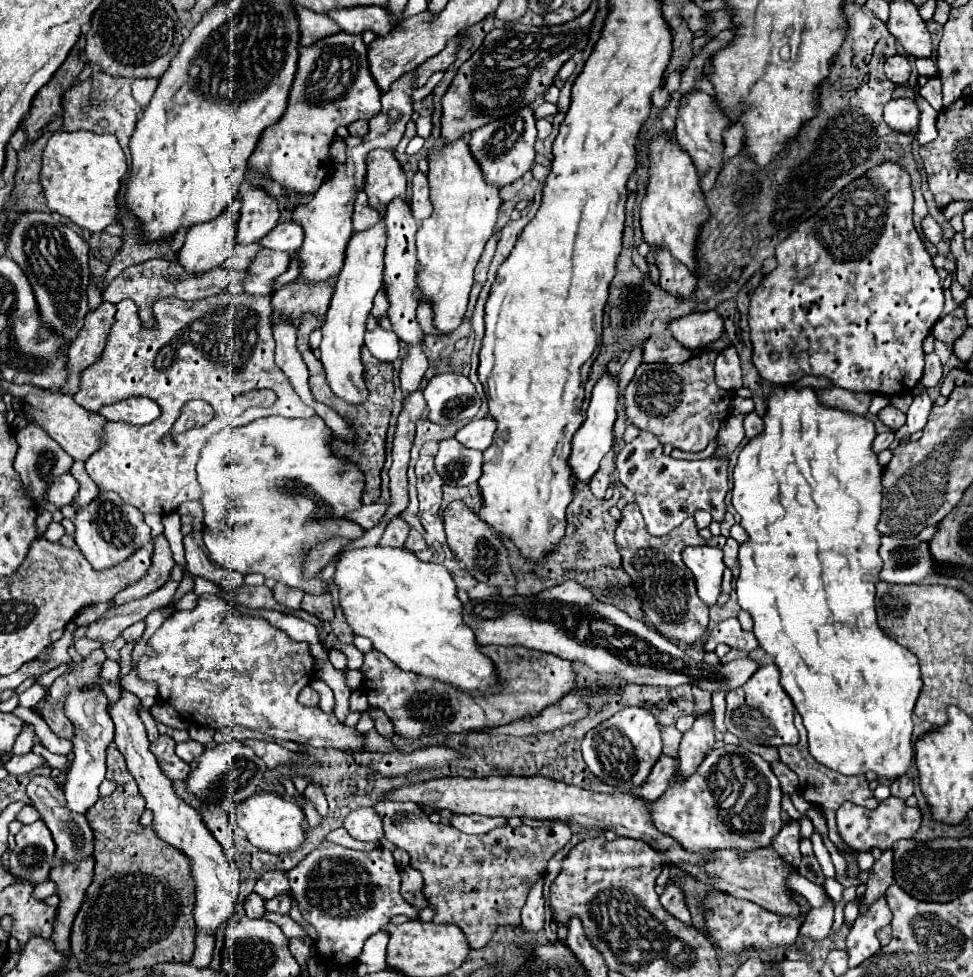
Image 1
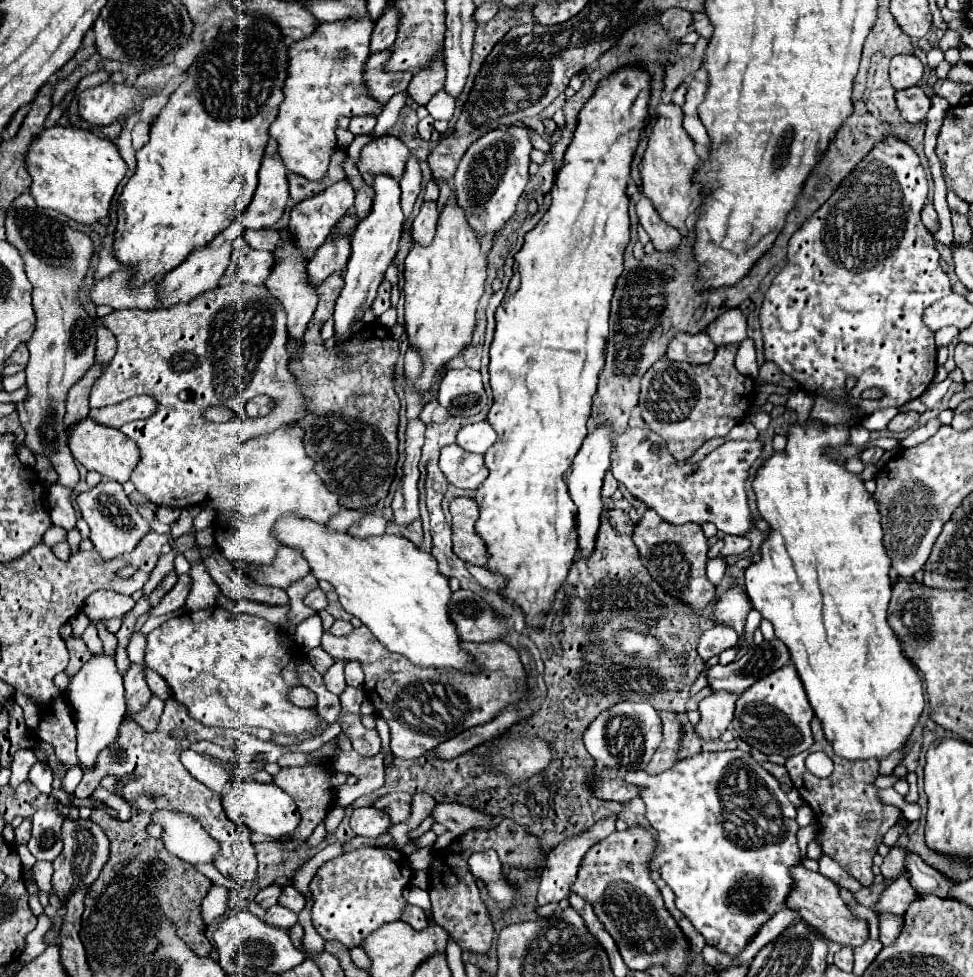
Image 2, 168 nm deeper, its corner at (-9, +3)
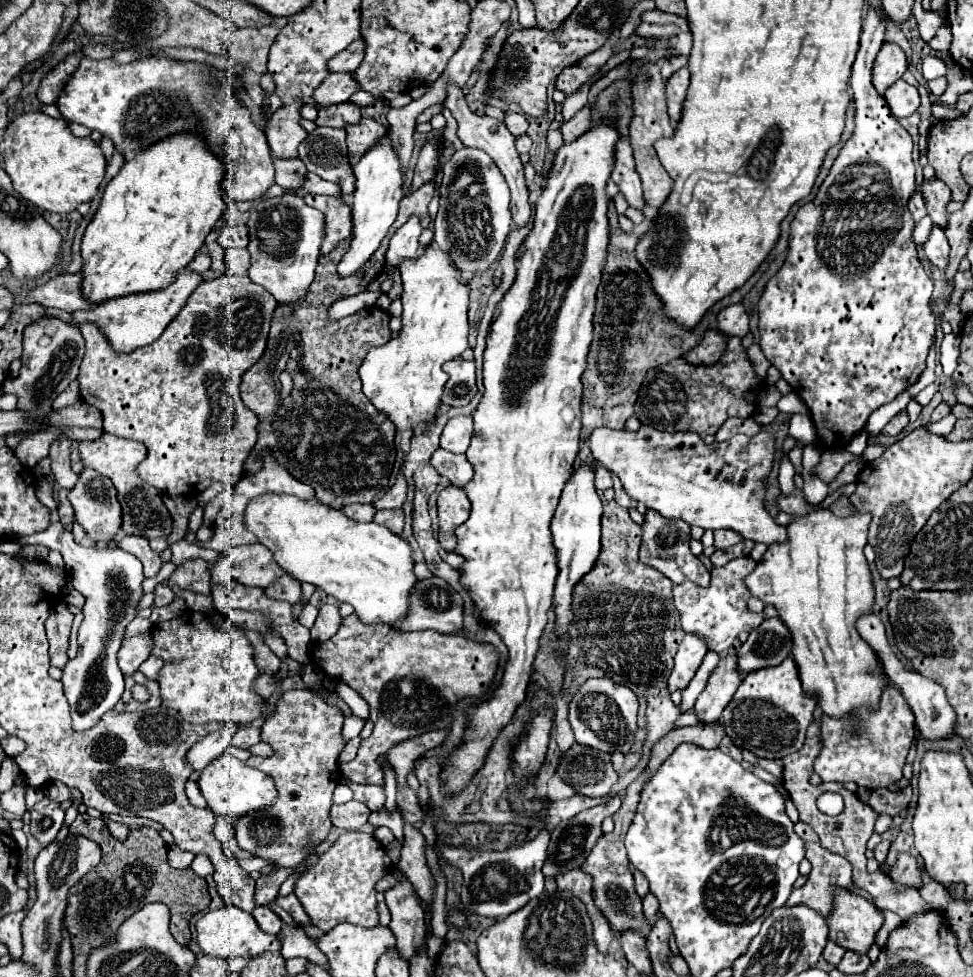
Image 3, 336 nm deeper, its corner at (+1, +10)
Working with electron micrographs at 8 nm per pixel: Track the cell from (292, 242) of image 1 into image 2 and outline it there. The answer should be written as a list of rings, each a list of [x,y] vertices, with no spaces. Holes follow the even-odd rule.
[[[264,228],[264,230],[244,230],[242,234],[244,242],[254,248],[254,250],[274,250],[278,248],[282,242],[280,242],[280,236],[274,228]]]

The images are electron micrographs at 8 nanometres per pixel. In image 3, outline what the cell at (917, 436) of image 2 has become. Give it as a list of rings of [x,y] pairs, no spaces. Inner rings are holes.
[[[950,413],[950,415],[946,415],[944,419],[940,419],[936,423],[932,423],[932,421],[926,423],[924,429],[930,431],[930,433],[936,433],[936,435],[948,435],[952,431],[952,427],[954,427],[954,421],[956,421],[956,417]]]

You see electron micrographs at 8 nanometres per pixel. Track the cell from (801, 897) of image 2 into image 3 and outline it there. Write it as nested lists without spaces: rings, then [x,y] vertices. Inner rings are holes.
[[[832,885],[832,891],[832,911],[826,917],[828,939],[844,949],[866,953],[874,943],[876,931],[882,927],[882,913],[862,895],[836,885]]]

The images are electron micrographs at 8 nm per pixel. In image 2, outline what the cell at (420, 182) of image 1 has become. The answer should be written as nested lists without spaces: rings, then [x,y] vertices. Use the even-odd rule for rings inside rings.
[[[424,202],[418,216],[412,222],[412,240],[420,246],[428,246],[436,234],[438,208],[436,202]]]

